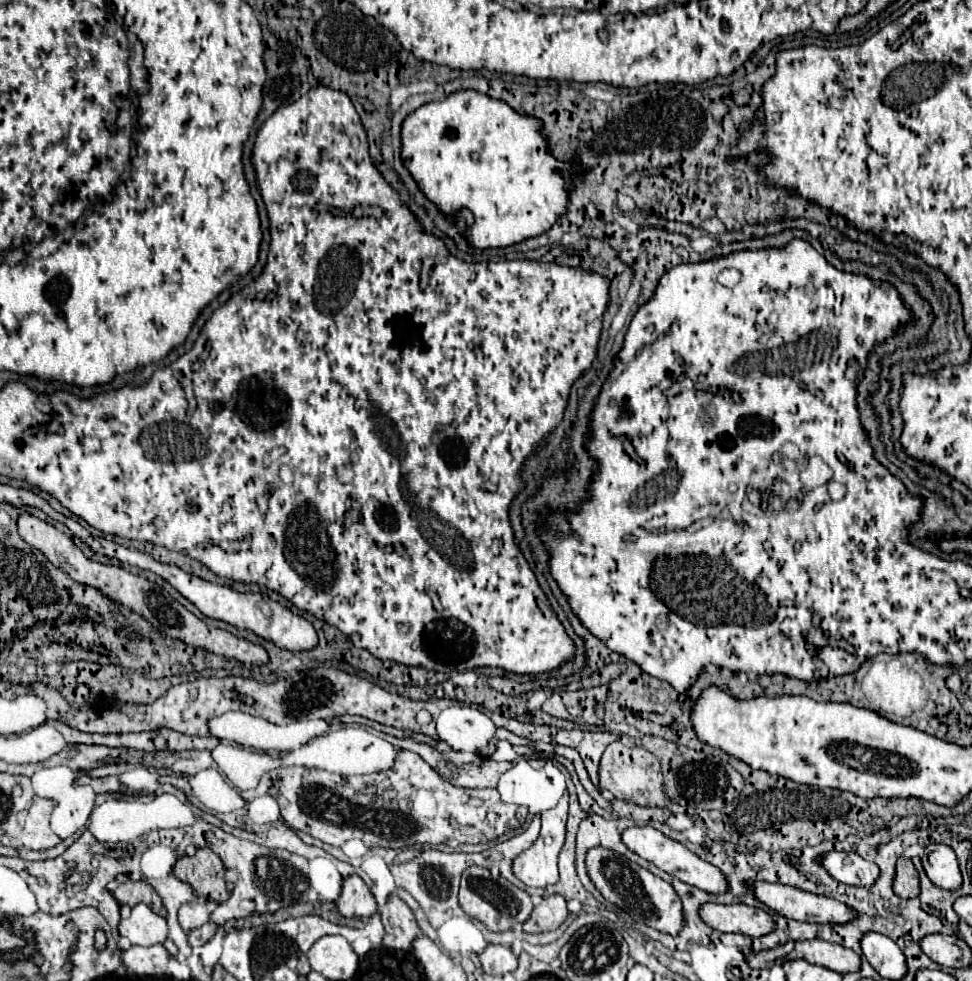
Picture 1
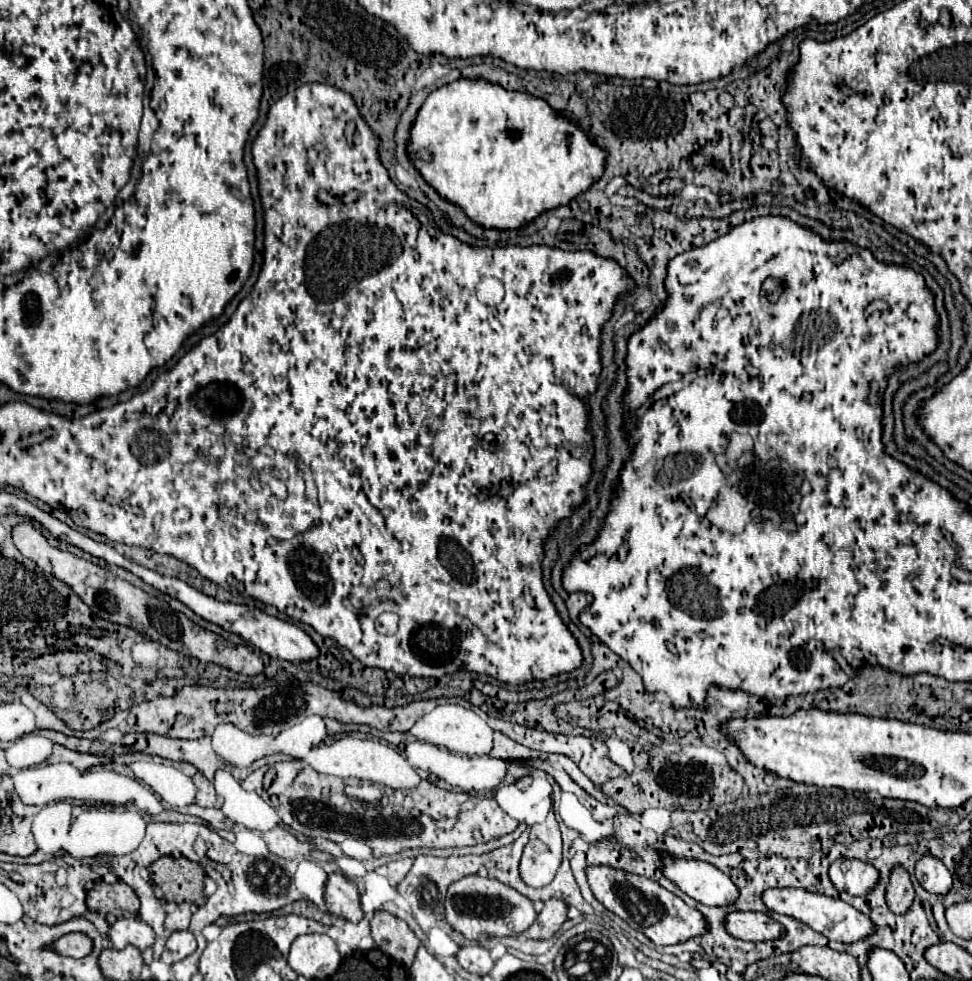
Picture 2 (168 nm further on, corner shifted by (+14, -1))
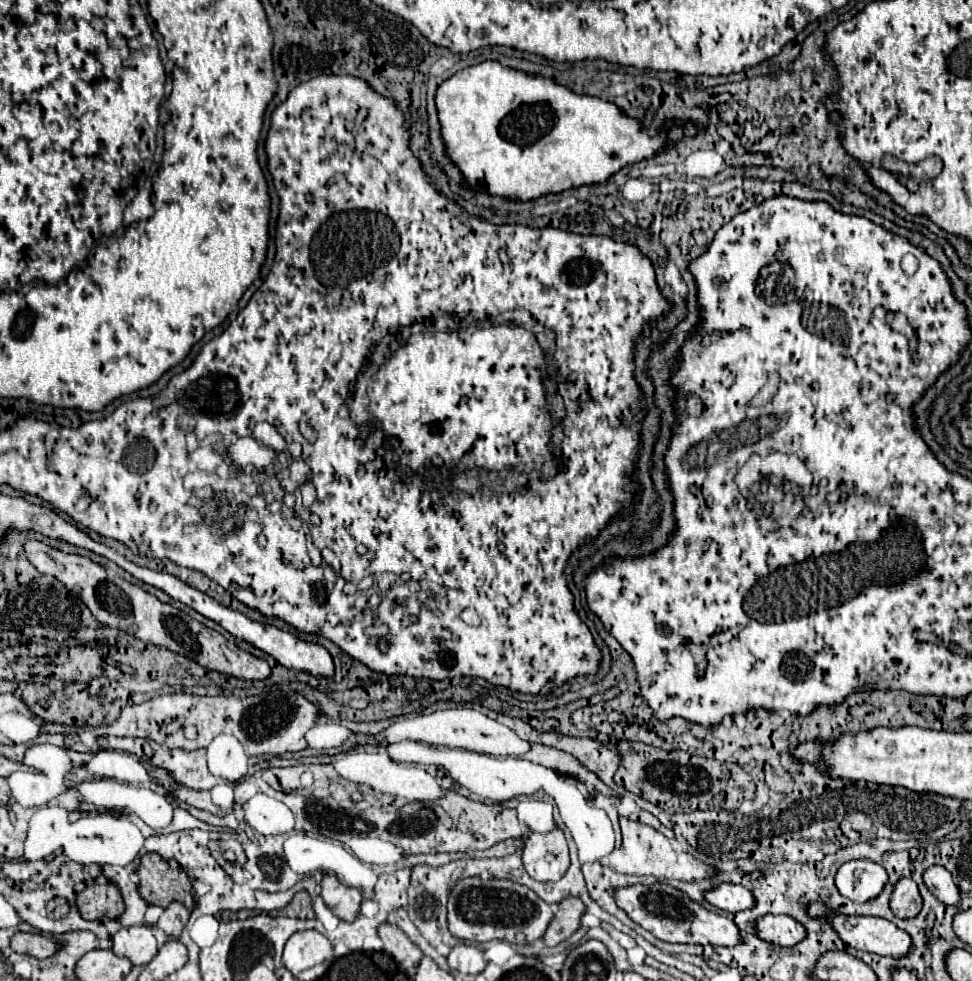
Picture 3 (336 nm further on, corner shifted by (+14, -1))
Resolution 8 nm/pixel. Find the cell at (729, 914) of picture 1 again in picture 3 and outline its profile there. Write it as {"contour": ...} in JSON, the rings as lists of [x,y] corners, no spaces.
{"contour":[[[789,915],[761,917],[757,921],[757,933],[761,939],[775,943],[775,945],[783,945],[783,947],[793,947],[807,937],[805,927]]]}

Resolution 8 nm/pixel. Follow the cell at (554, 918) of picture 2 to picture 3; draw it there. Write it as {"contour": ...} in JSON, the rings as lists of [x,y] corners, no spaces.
{"contour":[[[567,897],[559,903],[559,913],[555,915],[553,923],[549,925],[543,941],[549,947],[559,945],[561,941],[569,939],[581,927],[581,915],[585,913],[585,903],[577,897]]]}

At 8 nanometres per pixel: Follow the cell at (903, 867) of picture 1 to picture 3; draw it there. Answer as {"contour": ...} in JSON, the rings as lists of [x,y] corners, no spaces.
{"contour":[[[901,879],[891,895],[891,909],[899,919],[913,919],[923,907],[917,883],[913,879]]]}

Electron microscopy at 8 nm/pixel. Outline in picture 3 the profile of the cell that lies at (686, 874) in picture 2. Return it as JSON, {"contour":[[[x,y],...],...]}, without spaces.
{"contour":[[[721,883],[715,889],[705,893],[705,899],[719,907],[721,911],[729,911],[729,913],[739,913],[739,911],[747,911],[755,907],[755,897],[753,893],[743,887],[743,885],[735,885],[735,883]]]}

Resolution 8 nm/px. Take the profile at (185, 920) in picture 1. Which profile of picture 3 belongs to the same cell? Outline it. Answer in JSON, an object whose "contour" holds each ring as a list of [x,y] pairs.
{"contour":[[[173,901],[173,903],[163,911],[163,915],[159,917],[157,927],[163,929],[167,935],[179,937],[181,931],[183,931],[183,927],[185,927],[185,923],[187,923],[187,919],[189,919],[187,909],[185,909],[181,903]]]}

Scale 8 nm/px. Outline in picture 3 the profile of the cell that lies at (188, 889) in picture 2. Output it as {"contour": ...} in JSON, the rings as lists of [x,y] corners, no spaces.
{"contour":[[[145,853],[141,857],[137,875],[137,891],[149,905],[159,905],[165,909],[171,901],[179,901],[189,911],[195,907],[189,875],[183,869],[171,869],[169,863],[157,853]]]}

